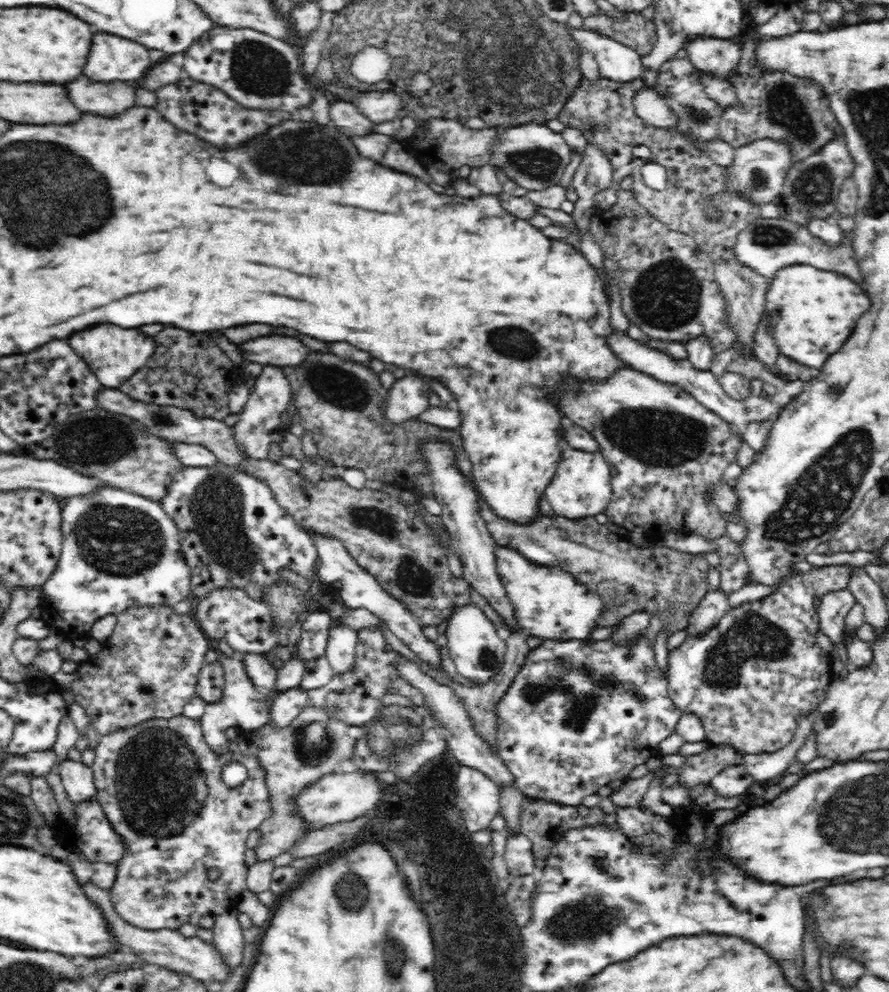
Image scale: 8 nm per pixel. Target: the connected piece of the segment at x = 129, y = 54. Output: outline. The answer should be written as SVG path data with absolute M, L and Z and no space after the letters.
M96 34L92 58L84 66L84 76L94 82L134 82L153 68L148 49L126 38Z

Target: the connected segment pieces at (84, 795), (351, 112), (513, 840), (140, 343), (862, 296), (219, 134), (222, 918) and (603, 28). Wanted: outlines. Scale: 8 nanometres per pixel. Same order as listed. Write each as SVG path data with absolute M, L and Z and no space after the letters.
M61 761L57 767L68 800L78 805L94 801L98 789L91 765L82 761Z
M337 101L329 105L329 116L336 125L347 130L352 137L374 134L378 123L366 116L356 104L344 101Z
M524 834L507 837L503 856L510 876L537 876L538 868L534 865L533 844Z
M106 324L74 334L70 338L70 344L88 362L90 370L98 376L100 386L112 389L119 389L130 377L134 377L149 364L154 350L154 340L140 330L122 330L120 326Z
M790 265L780 269L770 280L765 310L772 320L780 352L801 365L820 370L828 356L846 344L856 322L870 306L870 296L854 280L815 266Z
M187 76L177 83L159 88L156 94L158 102L155 108L160 111L160 114L163 114L164 118L174 126L178 126L180 130L191 131L199 135L200 138L219 144L219 146L243 142L252 134L259 134L270 123L278 122L282 118L291 118L293 115L244 108L223 90Z
M232 908L228 913L216 917L213 926L214 940L216 948L223 954L231 966L238 966L242 962L242 954L246 946L245 927L238 920L238 911Z
M615 7L625 12L626 18L620 20L618 16L614 18L597 9L583 17L581 29L626 45L644 60L652 53L657 41L656 23L652 19L644 18L642 10L623 10L623 7Z

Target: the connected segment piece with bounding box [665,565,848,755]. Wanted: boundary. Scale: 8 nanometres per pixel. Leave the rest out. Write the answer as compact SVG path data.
M831 565L817 568L800 576L785 576L783 571L779 583L778 588L770 595L764 596L762 600L741 604L736 608L730 609L726 614L722 614L717 619L717 622L713 626L710 626L708 630L704 630L700 635L688 637L680 646L674 646L672 650L668 651L668 665L666 666L665 678L668 682L672 700L681 710L695 712L701 716L707 734L707 740L710 740L711 743L731 742L734 746L738 746L740 750L746 750L748 755L756 755L762 750L766 753L773 753L790 744L798 730L800 716L806 714L810 708L819 706L820 702L824 700L827 688L829 687L829 679L831 678L830 666L834 661L820 645L816 644L815 634L819 631L819 624L818 613L813 608L813 597L815 594L819 596L823 595L826 590L846 587L848 584L848 565Z

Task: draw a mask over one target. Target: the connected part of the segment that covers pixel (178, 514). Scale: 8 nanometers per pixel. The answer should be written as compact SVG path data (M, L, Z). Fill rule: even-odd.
M225 465L205 469L186 467L160 503L184 534L183 554L192 569L191 594L198 599L208 596L212 589L224 587L242 588L246 594L261 598L260 586L281 579L277 574L281 567L289 567L310 581L316 575L312 567L318 555L312 542L258 478Z

